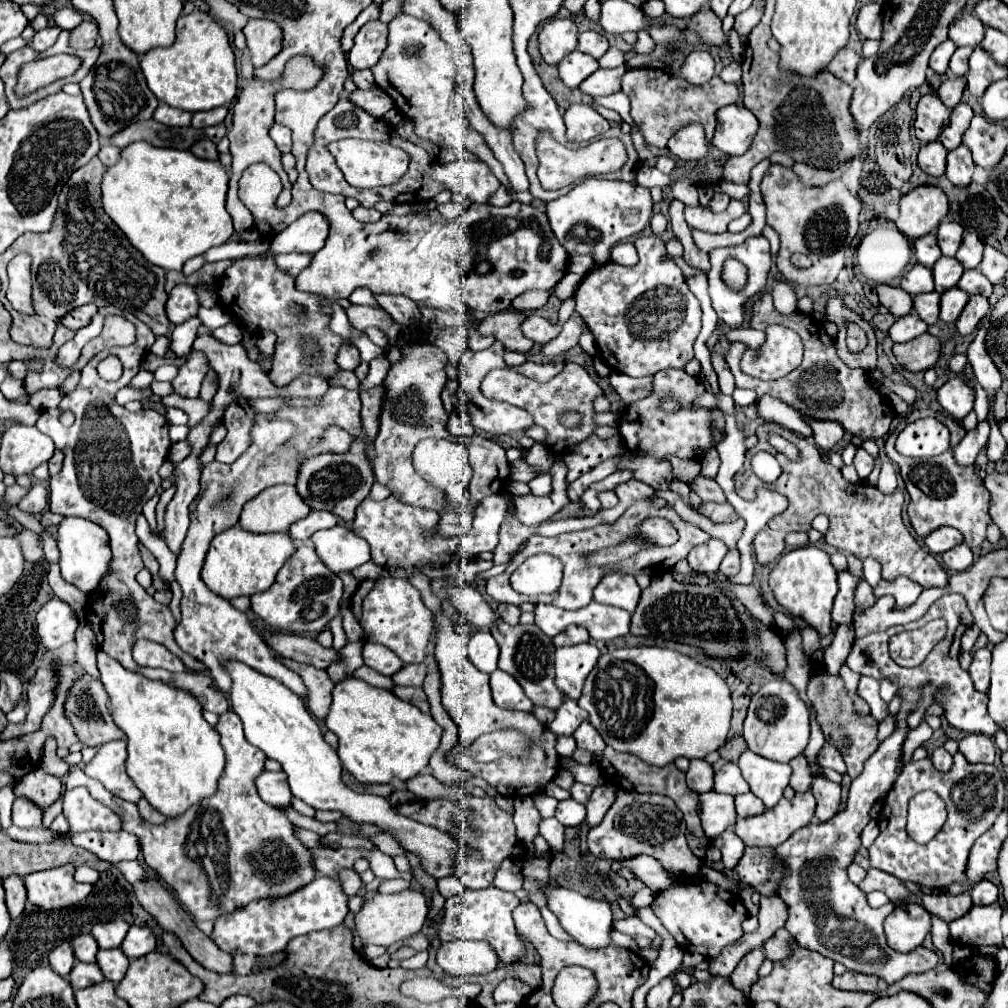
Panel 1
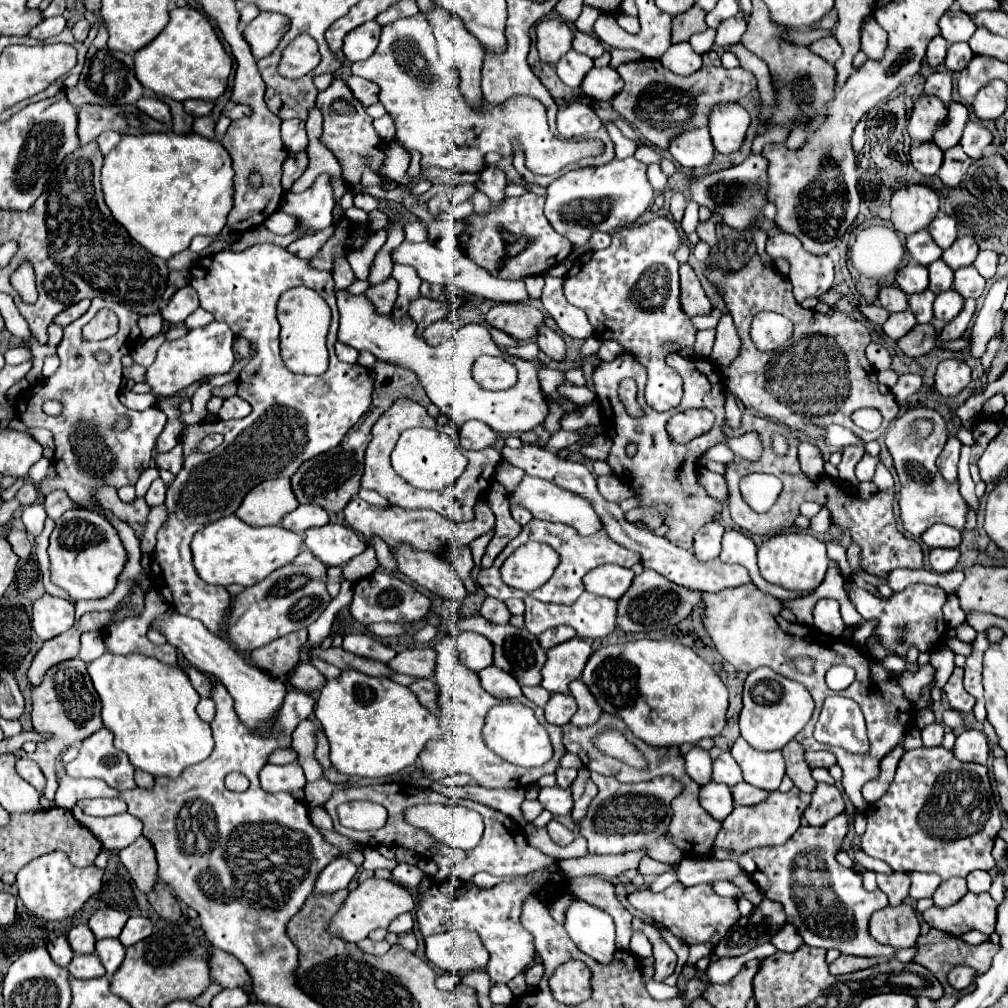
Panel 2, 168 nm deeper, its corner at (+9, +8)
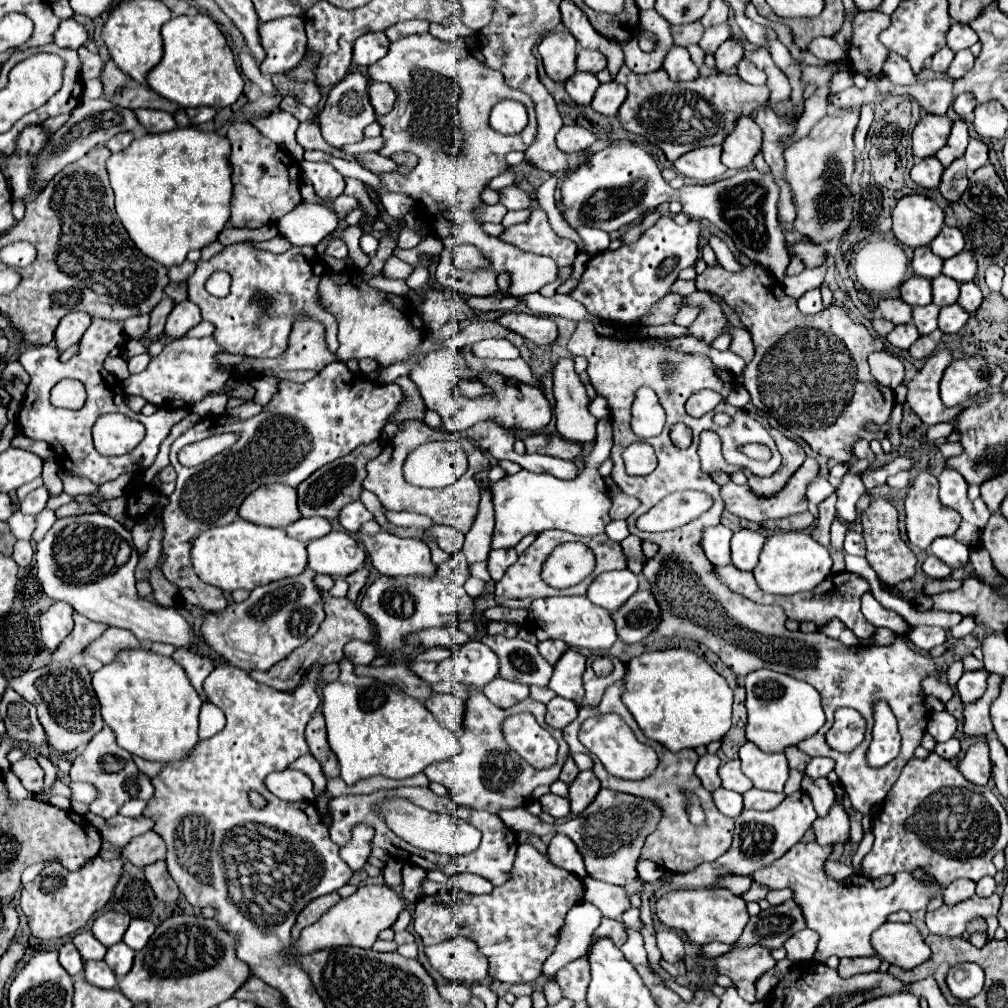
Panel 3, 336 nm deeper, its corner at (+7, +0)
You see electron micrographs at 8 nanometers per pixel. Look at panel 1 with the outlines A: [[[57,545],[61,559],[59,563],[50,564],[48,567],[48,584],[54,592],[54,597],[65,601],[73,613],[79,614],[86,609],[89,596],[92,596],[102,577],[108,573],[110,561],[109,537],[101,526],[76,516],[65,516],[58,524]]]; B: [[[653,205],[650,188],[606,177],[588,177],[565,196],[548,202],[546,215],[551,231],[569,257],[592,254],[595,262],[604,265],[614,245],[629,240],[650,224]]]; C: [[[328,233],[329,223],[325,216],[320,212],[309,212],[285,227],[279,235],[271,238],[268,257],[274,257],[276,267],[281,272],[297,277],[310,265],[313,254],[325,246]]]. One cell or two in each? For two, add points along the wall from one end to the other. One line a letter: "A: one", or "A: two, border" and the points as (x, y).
A: two, border (58, 563), (60, 575), (65, 580), (76, 585), (88, 596)
B: one
C: two, border (312, 255), (302, 252), (290, 252), (274, 257)

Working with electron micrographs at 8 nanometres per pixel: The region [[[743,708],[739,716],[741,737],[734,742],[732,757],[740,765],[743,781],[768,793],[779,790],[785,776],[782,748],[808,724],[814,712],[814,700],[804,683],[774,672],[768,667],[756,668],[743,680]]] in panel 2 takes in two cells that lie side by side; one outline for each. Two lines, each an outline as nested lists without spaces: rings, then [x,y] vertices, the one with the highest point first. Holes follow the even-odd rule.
[[[768,667],[756,668],[753,672],[747,673],[743,682],[743,708],[739,716],[741,737],[756,750],[782,751],[782,748],[787,747],[788,743],[799,735],[813,716],[815,703],[809,690],[804,683],[776,673]]]
[[[740,737],[734,742],[732,757],[740,765],[743,781],[768,793],[779,790],[785,776],[785,760],[781,751],[761,751]]]

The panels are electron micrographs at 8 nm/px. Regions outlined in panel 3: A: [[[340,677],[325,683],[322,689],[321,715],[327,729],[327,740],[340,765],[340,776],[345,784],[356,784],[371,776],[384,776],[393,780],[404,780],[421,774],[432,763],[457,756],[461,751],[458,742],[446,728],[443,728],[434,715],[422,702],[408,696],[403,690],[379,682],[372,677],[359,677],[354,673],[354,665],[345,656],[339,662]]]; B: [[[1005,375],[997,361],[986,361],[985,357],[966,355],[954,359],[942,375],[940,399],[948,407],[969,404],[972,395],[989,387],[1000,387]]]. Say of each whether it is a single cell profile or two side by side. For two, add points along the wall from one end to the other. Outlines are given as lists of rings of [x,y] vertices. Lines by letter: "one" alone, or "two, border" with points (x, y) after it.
A: one
B: one

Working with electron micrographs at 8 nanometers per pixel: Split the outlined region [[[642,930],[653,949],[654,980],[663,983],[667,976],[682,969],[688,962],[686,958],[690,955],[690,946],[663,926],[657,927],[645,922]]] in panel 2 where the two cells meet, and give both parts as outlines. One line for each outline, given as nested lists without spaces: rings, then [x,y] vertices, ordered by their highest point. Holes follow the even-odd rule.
[[[648,922],[644,923],[643,934],[648,937],[649,943],[653,949],[653,958],[655,960],[654,980],[663,983],[667,976],[677,972],[675,970],[677,957],[668,942],[664,940],[659,927]]]
[[[659,927],[659,930],[661,930],[662,936],[666,942],[668,942],[668,945],[670,948],[672,948],[673,952],[675,952],[677,960],[676,960],[676,967],[675,970],[678,971],[678,969],[682,969],[683,966],[688,962],[687,957],[690,955],[690,946],[688,946],[685,942],[682,942],[677,936],[674,936],[670,930],[667,928]]]

